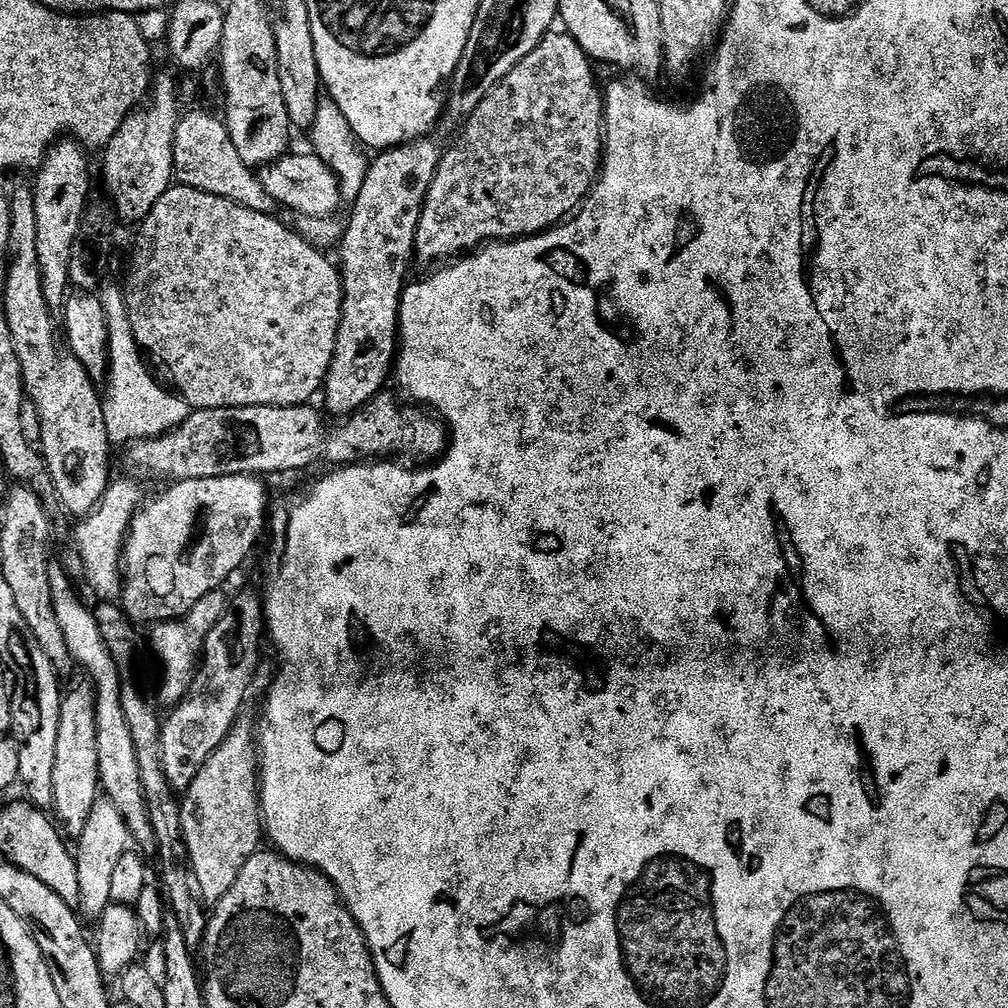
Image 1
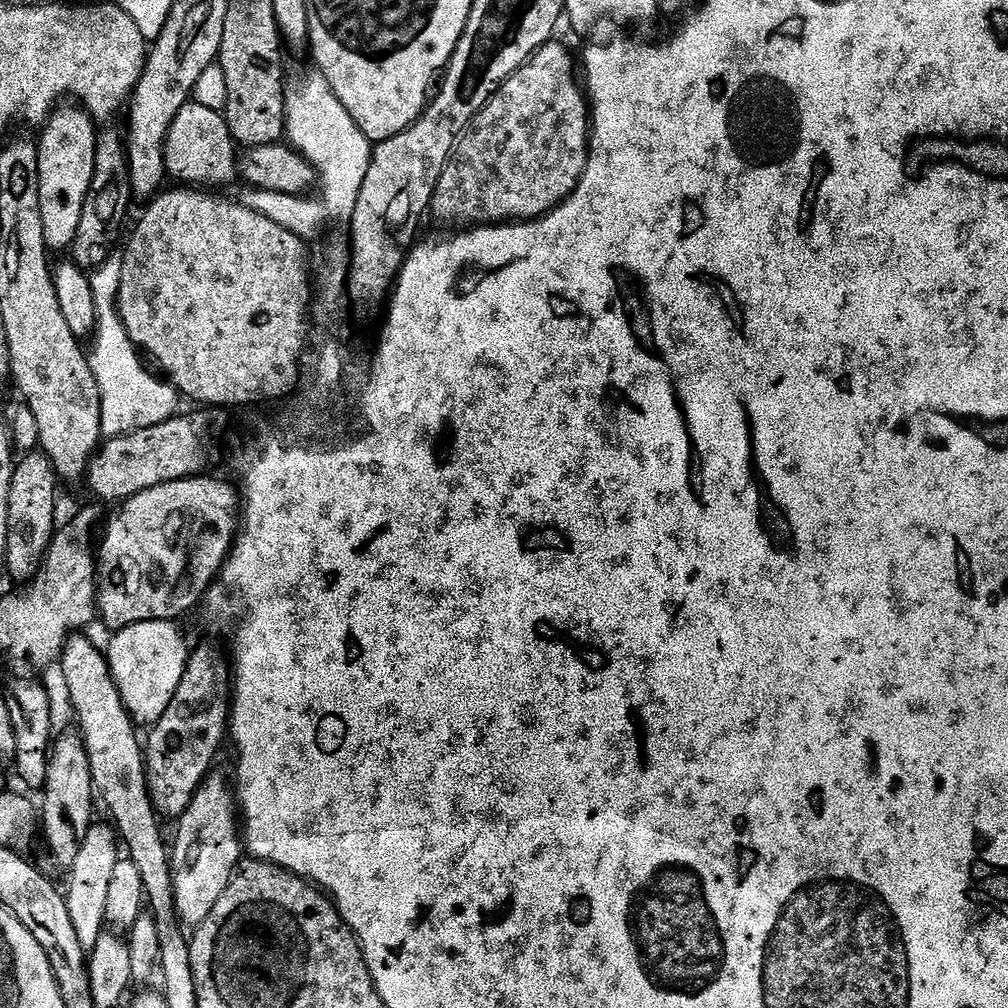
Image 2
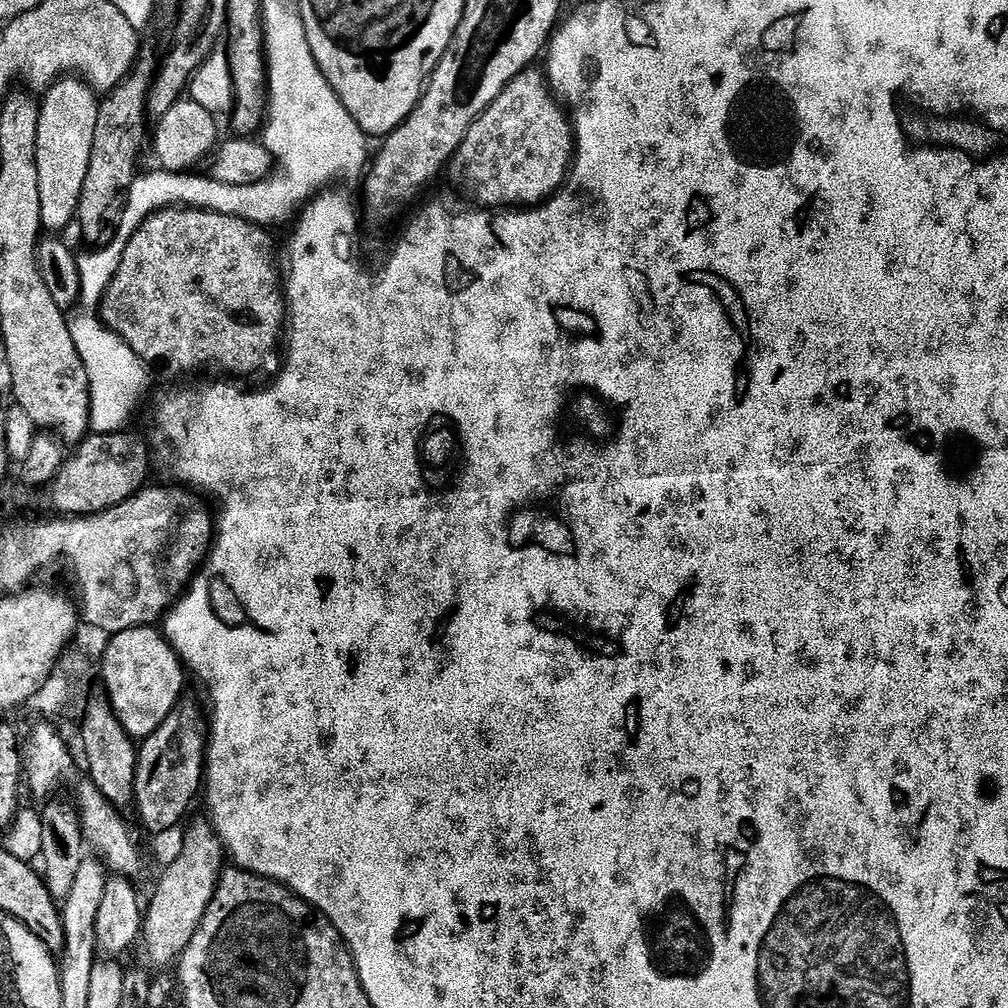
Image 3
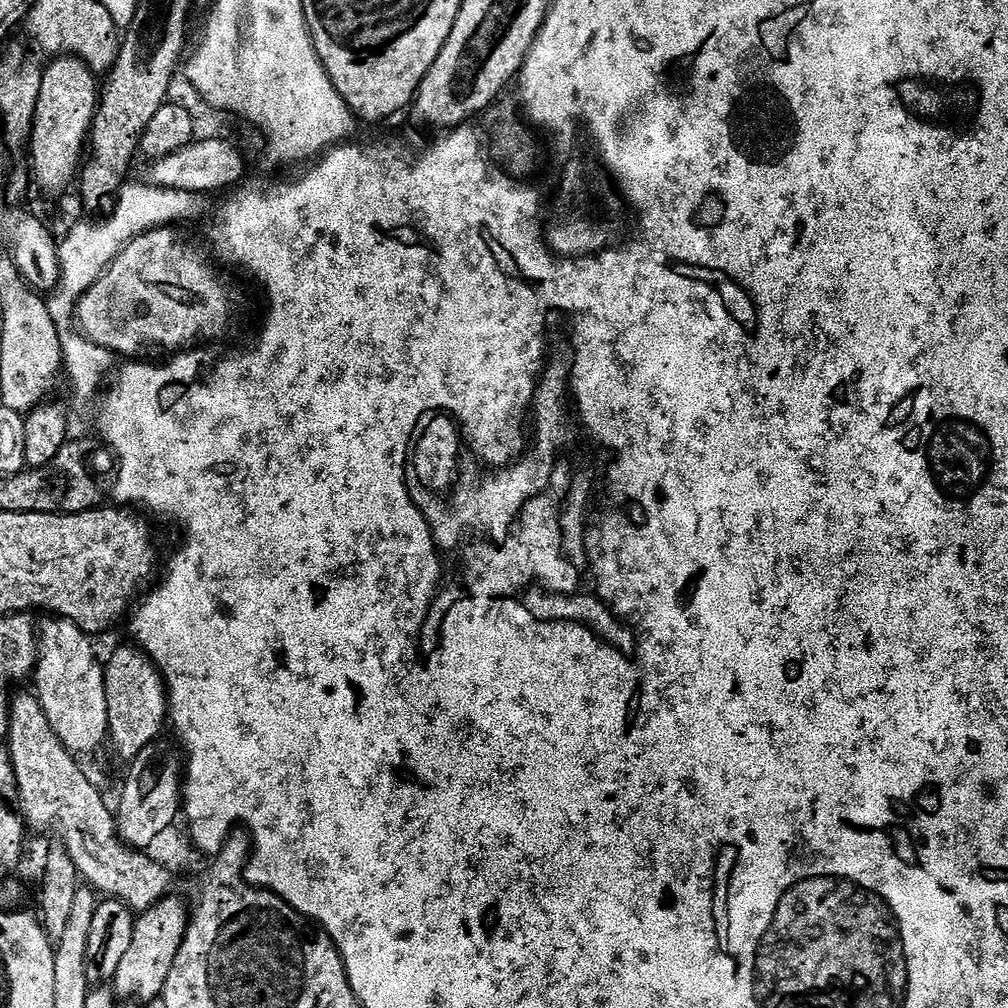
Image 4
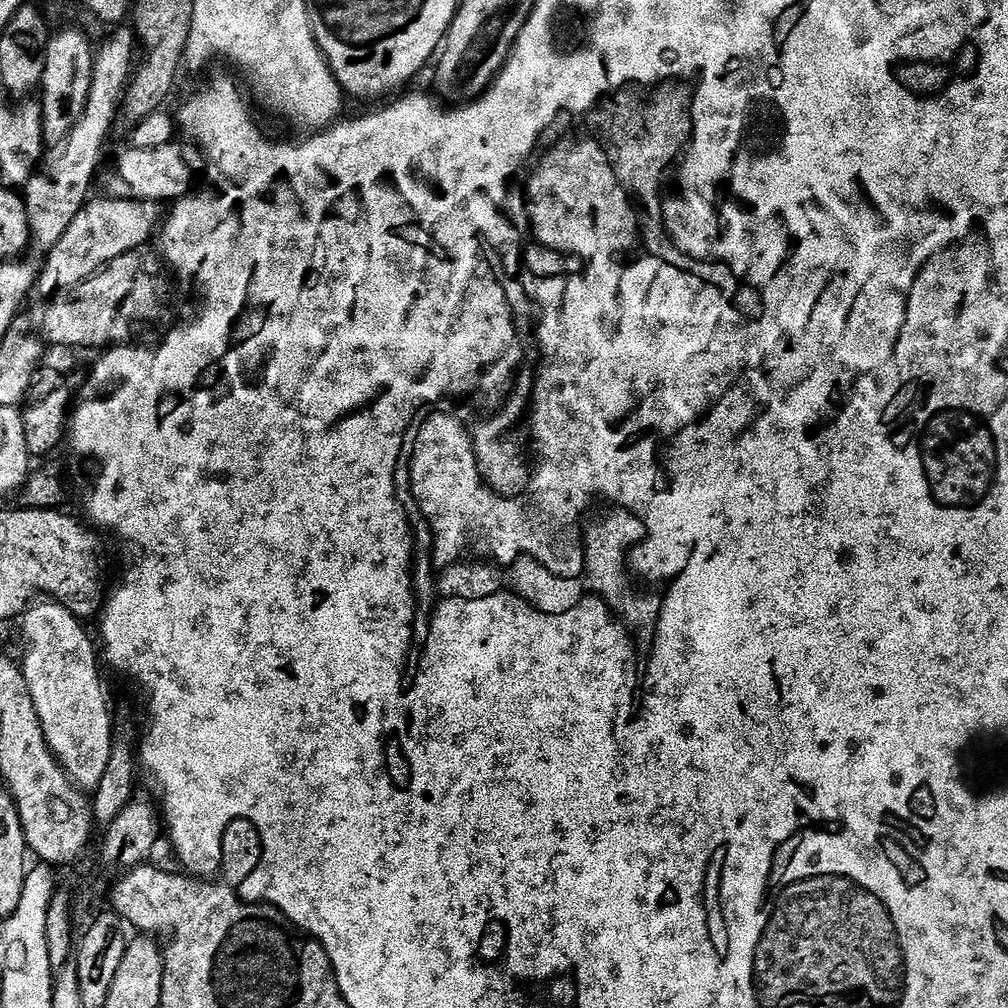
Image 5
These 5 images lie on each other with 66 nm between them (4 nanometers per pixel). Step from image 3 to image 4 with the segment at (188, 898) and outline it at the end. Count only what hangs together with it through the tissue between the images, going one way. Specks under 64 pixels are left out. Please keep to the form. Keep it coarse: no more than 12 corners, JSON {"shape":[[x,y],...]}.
{"shape":[[176,894],[135,917],[110,981],[121,1001],[163,997],[189,905]]}

